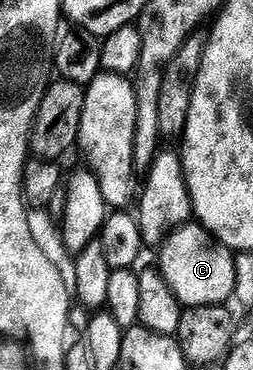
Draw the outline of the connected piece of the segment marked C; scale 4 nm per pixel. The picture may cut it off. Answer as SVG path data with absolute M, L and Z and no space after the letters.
M190 222L173 230L164 239L159 252L159 271L184 307L224 305L234 297L234 251L222 243L217 243L199 223Z

